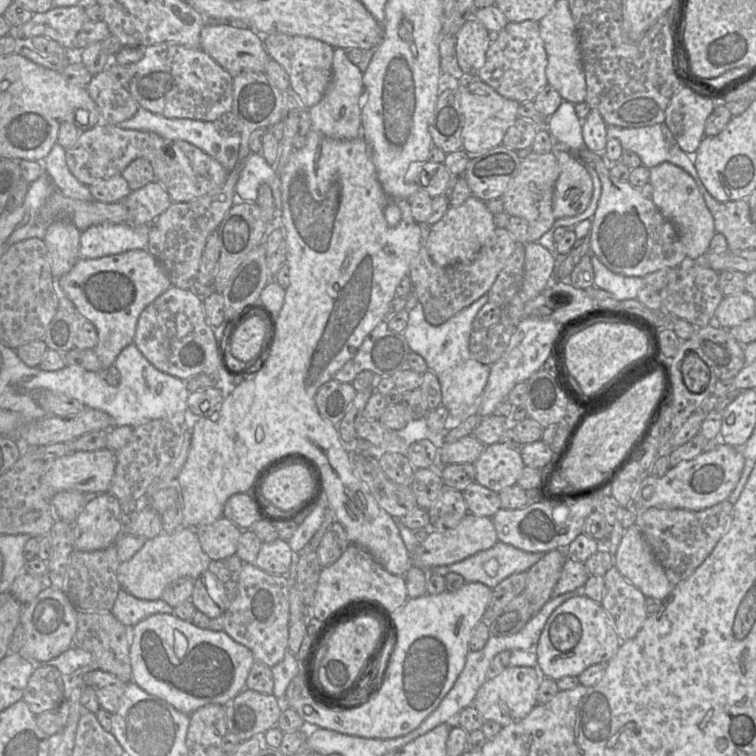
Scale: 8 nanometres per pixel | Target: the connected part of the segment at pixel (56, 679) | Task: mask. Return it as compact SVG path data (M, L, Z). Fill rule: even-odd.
M54 666L36 667L24 690L24 700L34 715L57 711L64 701L63 674Z

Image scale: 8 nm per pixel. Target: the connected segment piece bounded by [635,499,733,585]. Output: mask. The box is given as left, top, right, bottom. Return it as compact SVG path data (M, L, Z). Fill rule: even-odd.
M727 499L700 511L650 507L636 510L635 523L663 567L668 580L672 585L677 585L704 562L725 534L732 520L732 508L733 504Z

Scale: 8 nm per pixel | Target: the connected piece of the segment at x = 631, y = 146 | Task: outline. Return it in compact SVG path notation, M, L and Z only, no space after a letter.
M662 124L640 128L607 125L606 134L608 139L617 139L624 150L636 153L642 162L641 166L651 169L663 162L669 162L682 168L695 180L712 215L719 210L721 203L701 182L692 155L683 152L675 140L667 141Z

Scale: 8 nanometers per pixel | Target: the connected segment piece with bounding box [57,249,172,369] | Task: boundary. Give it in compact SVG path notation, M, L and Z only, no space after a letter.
M135 249L96 259L79 258L73 268L57 281L57 286L59 291L75 305L83 319L96 327L98 343L93 350L102 368L108 369L124 348L134 344L138 318L143 310L172 284L163 267L147 250Z

